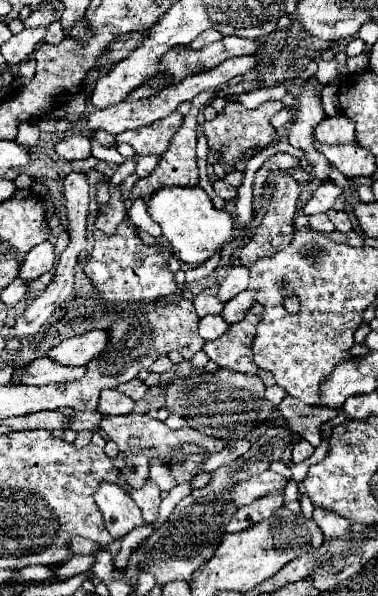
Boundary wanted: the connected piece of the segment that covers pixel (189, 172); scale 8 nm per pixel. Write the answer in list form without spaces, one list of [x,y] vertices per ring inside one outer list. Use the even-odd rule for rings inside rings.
[[[213,88],[209,90],[203,90],[201,94],[197,94],[191,102],[191,110],[189,114],[185,116],[181,128],[177,130],[177,134],[173,136],[167,152],[161,156],[159,164],[155,166],[155,170],[147,176],[147,178],[139,178],[131,190],[131,196],[129,196],[129,202],[133,204],[135,200],[143,200],[143,202],[149,202],[149,194],[153,194],[153,190],[159,190],[161,186],[195,186],[199,184],[199,168],[197,168],[197,162],[195,162],[195,144],[197,144],[197,114],[203,106],[207,106],[207,102],[213,98]]]

